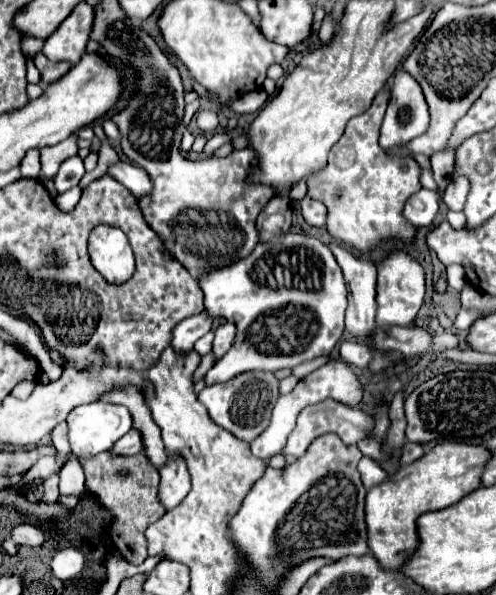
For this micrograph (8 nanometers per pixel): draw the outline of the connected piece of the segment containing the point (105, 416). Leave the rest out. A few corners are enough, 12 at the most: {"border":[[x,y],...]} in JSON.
{"border":[[79,405],[67,417],[71,451],[91,459],[133,429],[125,405]]}

